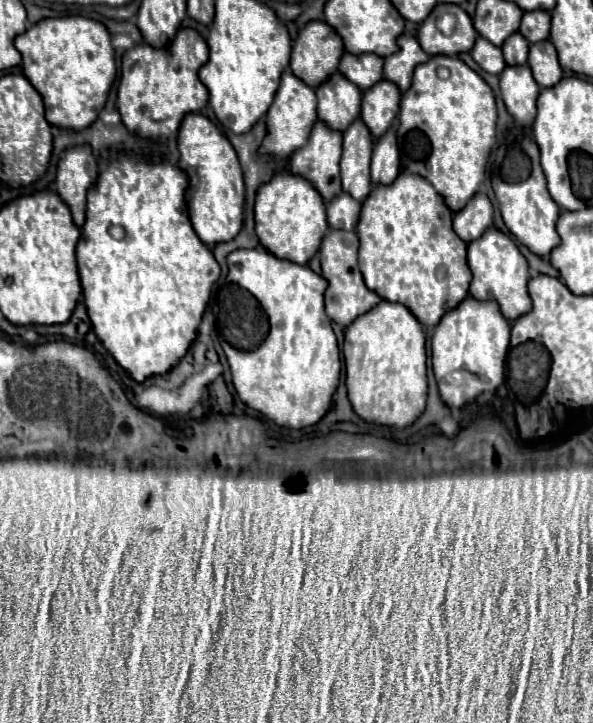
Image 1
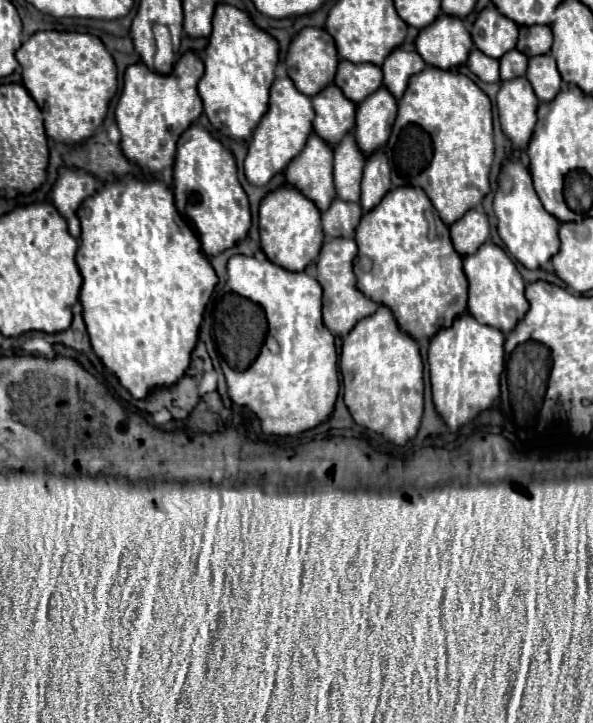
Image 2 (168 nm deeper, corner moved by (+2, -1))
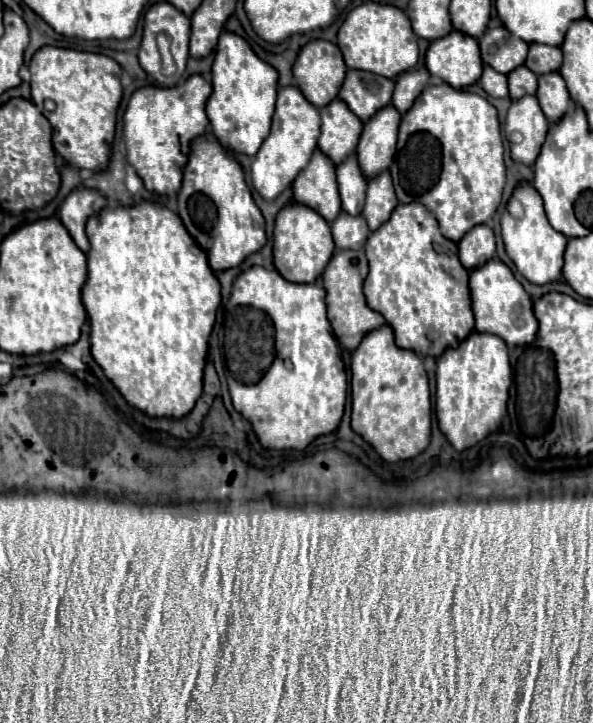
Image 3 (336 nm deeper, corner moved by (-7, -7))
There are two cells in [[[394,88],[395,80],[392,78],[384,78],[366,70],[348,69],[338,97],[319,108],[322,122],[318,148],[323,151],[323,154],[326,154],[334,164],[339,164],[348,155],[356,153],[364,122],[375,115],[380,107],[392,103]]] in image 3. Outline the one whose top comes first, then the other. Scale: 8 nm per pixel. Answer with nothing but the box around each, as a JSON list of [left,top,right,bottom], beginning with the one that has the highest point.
[[338,69,395,122],[318,97,364,164]]

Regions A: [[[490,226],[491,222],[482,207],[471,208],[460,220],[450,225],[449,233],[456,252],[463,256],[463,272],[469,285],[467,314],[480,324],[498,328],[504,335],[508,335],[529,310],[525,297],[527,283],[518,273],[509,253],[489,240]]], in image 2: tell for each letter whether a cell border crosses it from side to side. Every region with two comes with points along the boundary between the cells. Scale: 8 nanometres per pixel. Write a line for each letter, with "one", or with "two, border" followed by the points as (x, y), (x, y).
A: two, border (489, 240), (472, 254), (463, 257)

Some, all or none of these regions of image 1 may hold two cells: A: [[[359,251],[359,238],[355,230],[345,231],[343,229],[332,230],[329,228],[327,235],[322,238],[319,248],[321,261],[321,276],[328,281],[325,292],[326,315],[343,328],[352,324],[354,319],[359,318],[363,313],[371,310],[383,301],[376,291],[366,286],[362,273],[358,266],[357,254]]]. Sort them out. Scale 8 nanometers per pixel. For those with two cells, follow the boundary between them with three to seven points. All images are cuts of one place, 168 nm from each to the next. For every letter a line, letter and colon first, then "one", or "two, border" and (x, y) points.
A: one

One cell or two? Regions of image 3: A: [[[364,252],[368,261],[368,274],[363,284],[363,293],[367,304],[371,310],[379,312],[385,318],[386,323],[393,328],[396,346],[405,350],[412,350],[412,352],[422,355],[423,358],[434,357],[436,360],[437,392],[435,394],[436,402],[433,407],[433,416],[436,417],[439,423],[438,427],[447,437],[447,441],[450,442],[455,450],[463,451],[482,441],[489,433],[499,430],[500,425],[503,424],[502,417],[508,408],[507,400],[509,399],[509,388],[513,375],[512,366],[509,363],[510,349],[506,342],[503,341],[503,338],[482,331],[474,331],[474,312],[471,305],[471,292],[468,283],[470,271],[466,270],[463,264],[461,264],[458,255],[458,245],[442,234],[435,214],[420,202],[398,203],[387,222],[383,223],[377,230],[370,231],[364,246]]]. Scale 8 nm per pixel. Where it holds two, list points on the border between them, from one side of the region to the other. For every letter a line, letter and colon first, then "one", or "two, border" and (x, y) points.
A: two, border (474, 331), (471, 331), (454, 346), (448, 346), (437, 359)

